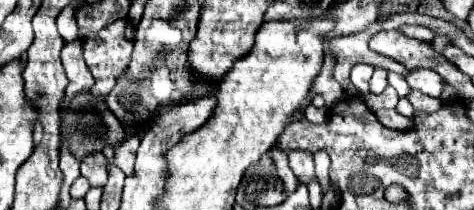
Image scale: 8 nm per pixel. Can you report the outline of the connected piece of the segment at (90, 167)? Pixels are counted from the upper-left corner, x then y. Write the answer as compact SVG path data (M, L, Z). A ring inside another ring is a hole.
M102 152L88 154L82 162L82 176L90 182L90 186L104 186L108 180L108 160Z

